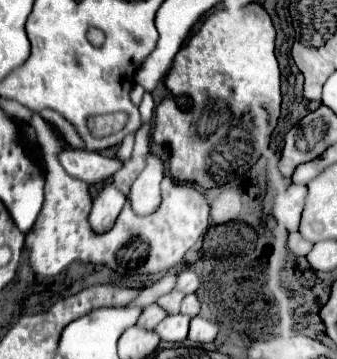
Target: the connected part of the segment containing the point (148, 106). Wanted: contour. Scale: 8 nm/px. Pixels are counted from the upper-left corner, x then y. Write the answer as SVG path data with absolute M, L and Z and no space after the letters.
M145 92L144 97L138 108L141 114L142 125L145 124L145 122L151 121L154 116L156 105L154 105L154 99L151 96L151 93Z

